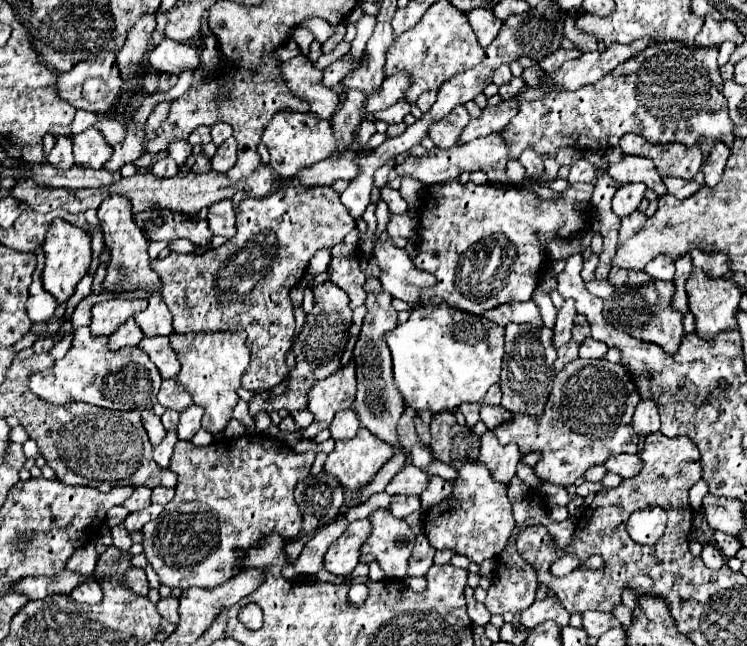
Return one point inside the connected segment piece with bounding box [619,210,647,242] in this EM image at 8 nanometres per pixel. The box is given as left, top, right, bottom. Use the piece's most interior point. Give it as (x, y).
(631, 224)

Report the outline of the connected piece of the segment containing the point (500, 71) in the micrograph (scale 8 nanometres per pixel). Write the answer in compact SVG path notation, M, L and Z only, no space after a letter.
M503 64L503 66L499 66L499 68L495 70L495 74L493 74L493 82L495 82L497 86L503 86L503 84L507 84L511 78L513 78L513 74L511 74L511 70L509 70L509 64Z

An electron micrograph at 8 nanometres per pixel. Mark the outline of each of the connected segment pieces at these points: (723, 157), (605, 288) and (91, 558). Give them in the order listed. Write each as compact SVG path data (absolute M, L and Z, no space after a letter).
M717 142L717 144L711 148L711 152L709 152L709 156L707 156L705 164L703 164L705 186L713 188L713 186L717 186L717 184L719 184L721 174L723 174L723 168L725 168L725 162L727 162L729 154L731 154L731 152L729 152L729 146L727 146L727 144Z
M595 280L595 290L591 290L591 288L593 288L593 282L587 282L585 286L587 286L587 290L589 290L591 294L601 296L601 298L605 298L605 300L613 294L613 286L611 286L607 280Z
M85 544L83 548L79 548L77 554L73 554L73 558L69 560L67 568L69 570L77 570L81 574L89 574L89 572L95 570L97 558L99 558L99 554L95 552L95 546L93 544Z

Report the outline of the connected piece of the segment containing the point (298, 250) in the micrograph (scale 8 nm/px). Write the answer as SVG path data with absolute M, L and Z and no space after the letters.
M297 178L283 180L273 194L261 200L245 198L237 212L237 232L221 248L207 250L203 256L191 252L171 252L167 258L157 258L151 262L163 282L161 296L169 312L173 314L175 332L217 332L233 328L241 328L247 332L251 362L243 376L243 388L251 392L271 390L287 378L289 370L285 364L285 354L291 348L295 336L295 318L289 292L293 286L299 284L299 278L305 276L307 264L319 248L333 248L345 238L345 234L355 228L353 218L349 216L347 208L339 200L339 194L331 186L305 188L289 184L295 180Z

